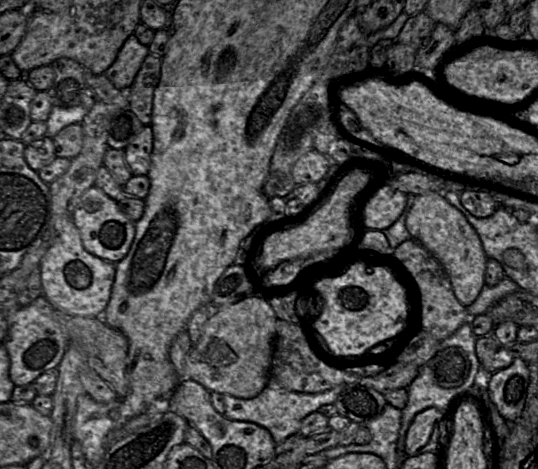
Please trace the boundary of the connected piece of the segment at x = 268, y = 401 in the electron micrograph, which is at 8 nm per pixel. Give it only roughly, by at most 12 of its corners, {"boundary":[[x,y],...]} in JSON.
{"boundary":[[270,378],[255,398],[223,394],[224,416],[267,429],[276,445],[334,404],[343,386],[316,394]]}

